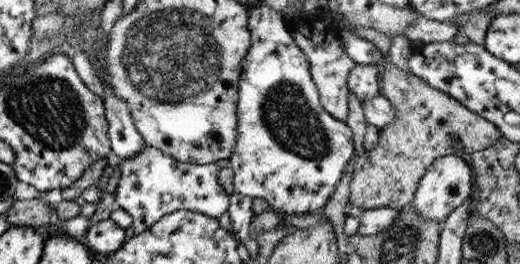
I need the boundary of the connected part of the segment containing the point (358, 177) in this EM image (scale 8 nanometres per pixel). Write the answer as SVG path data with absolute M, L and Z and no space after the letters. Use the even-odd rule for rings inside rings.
M387 54L379 60L379 94L395 109L395 121L391 125L378 128L378 139L371 150L365 150L356 158L354 172L350 180L350 202L353 207L363 210L374 208L403 209L412 201L420 177L431 166L435 159L455 154L467 155L475 151L482 151L491 146L499 137L500 132L493 123L483 119L480 115L469 111L451 96L427 86L421 78L411 72L403 72L391 63Z

